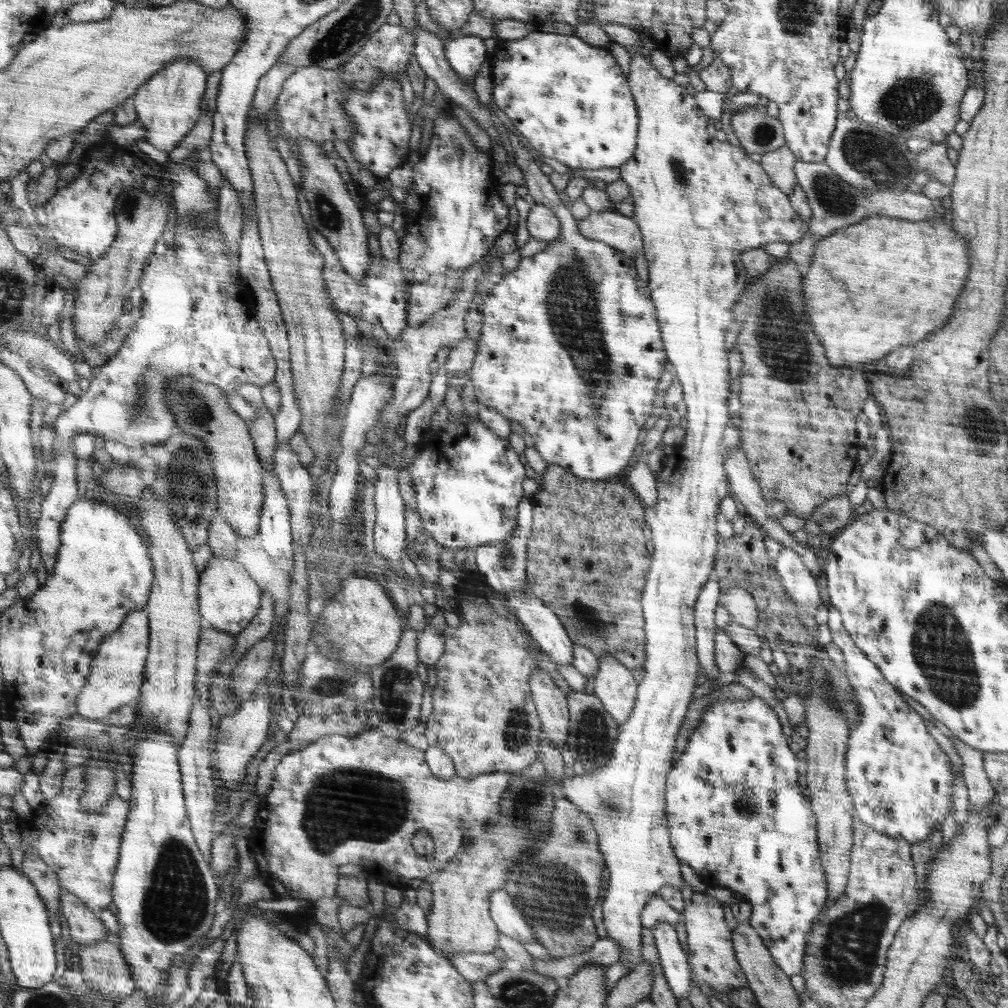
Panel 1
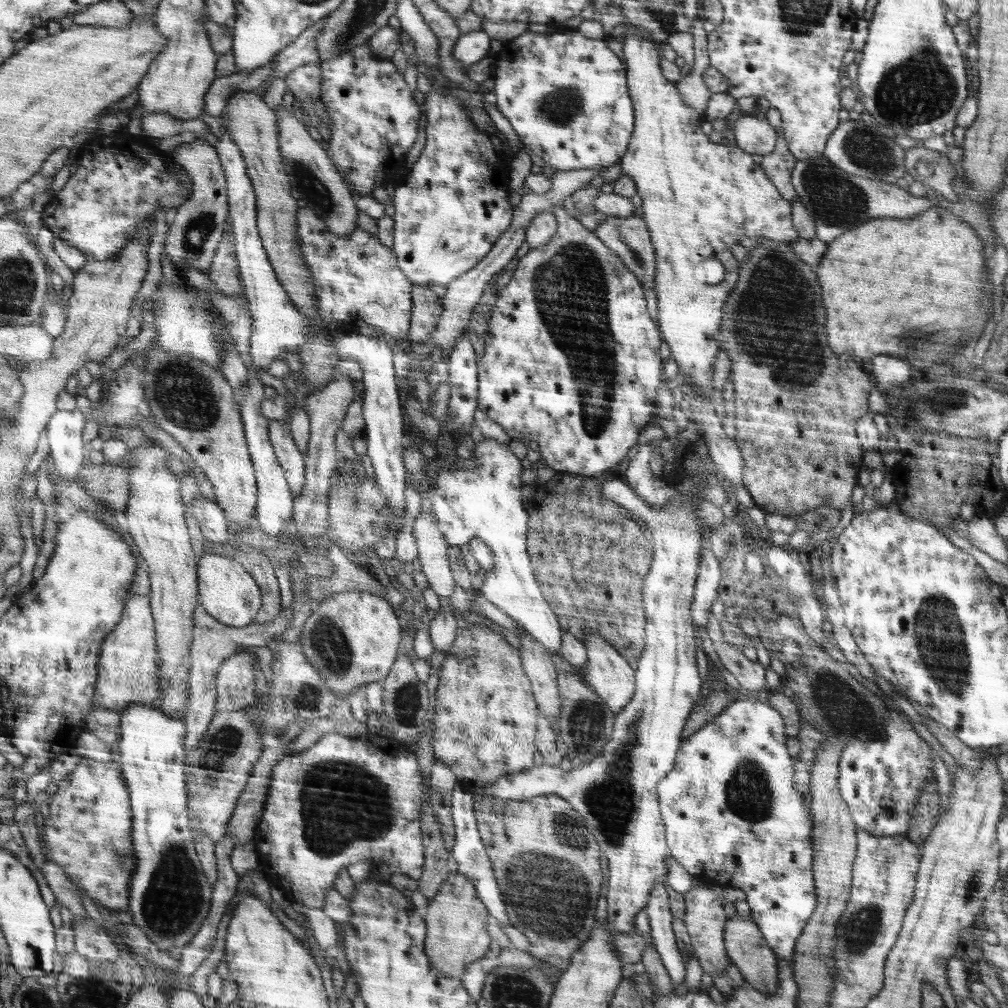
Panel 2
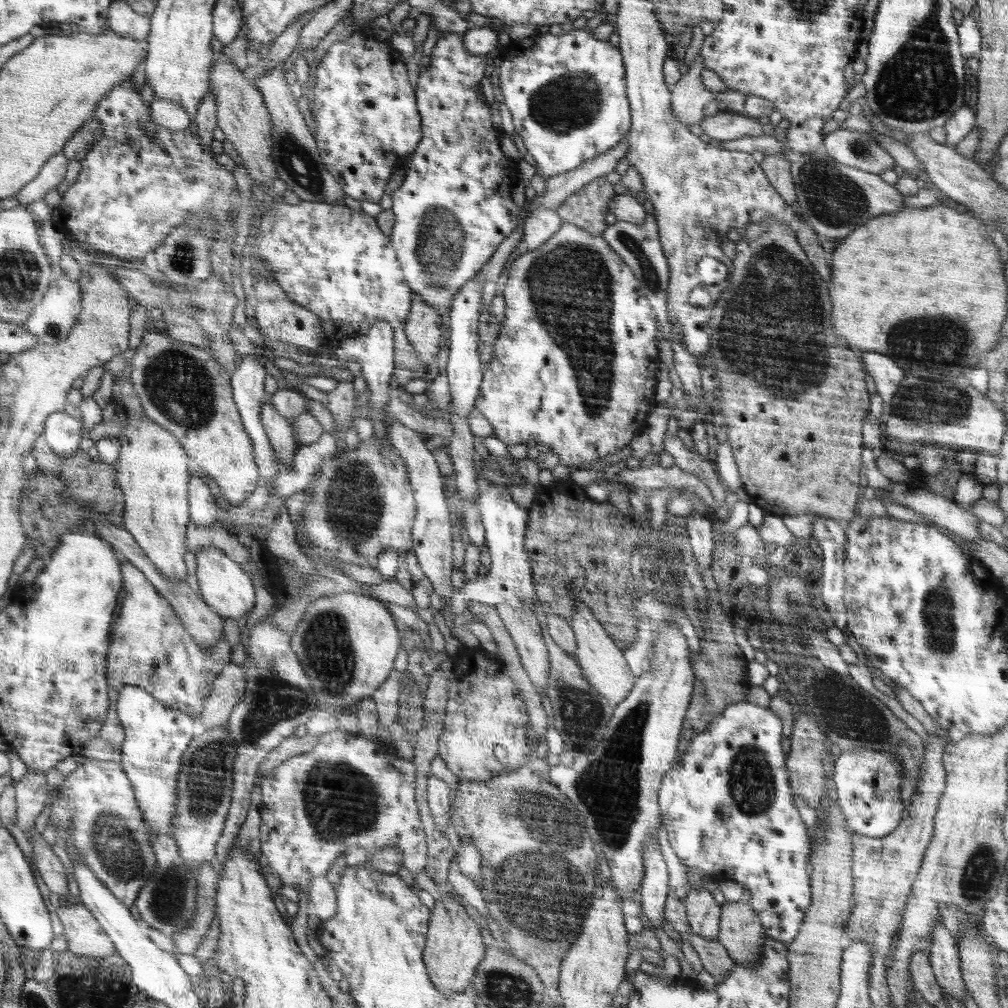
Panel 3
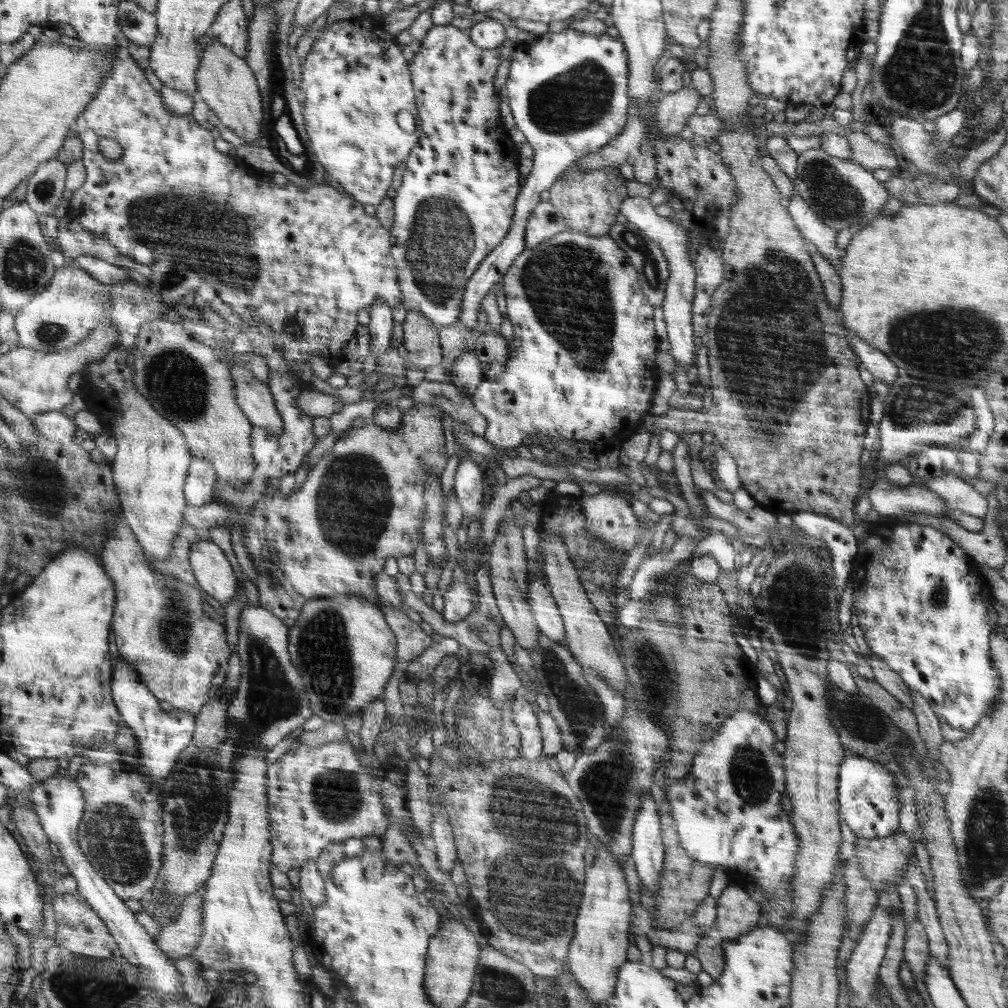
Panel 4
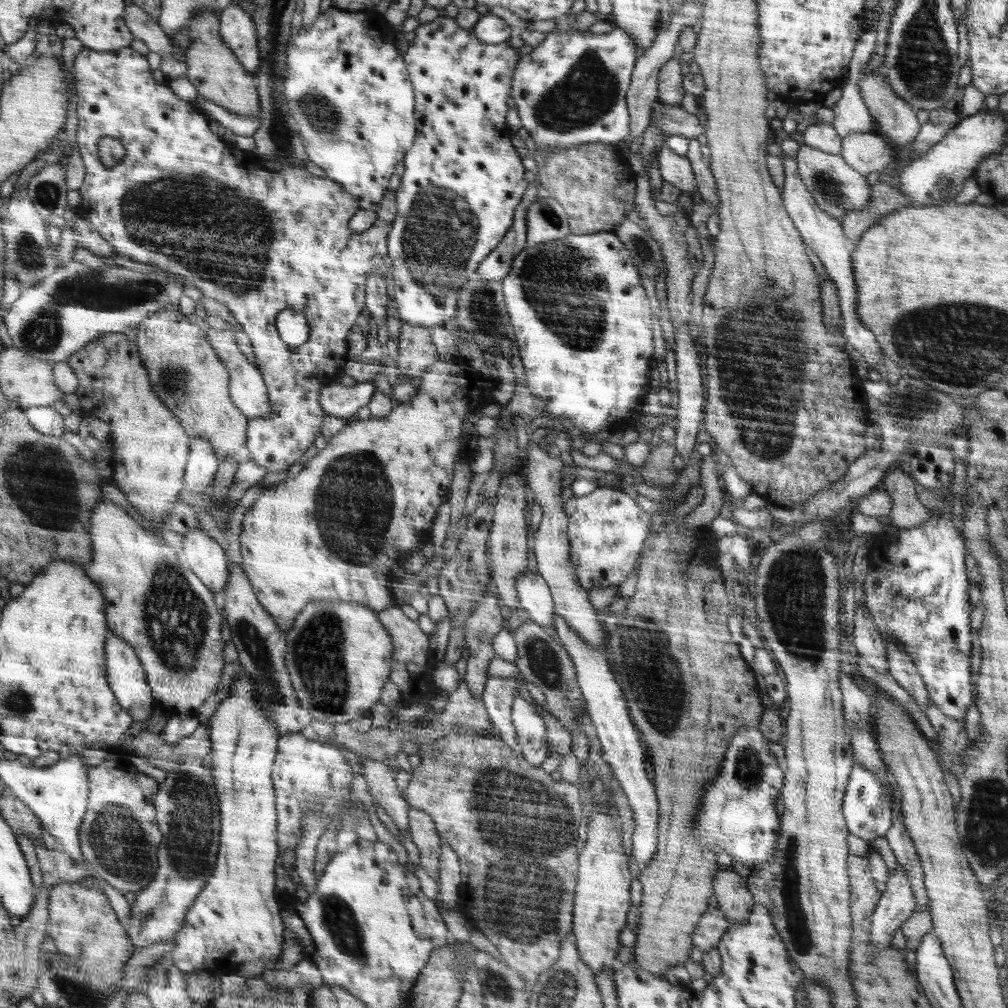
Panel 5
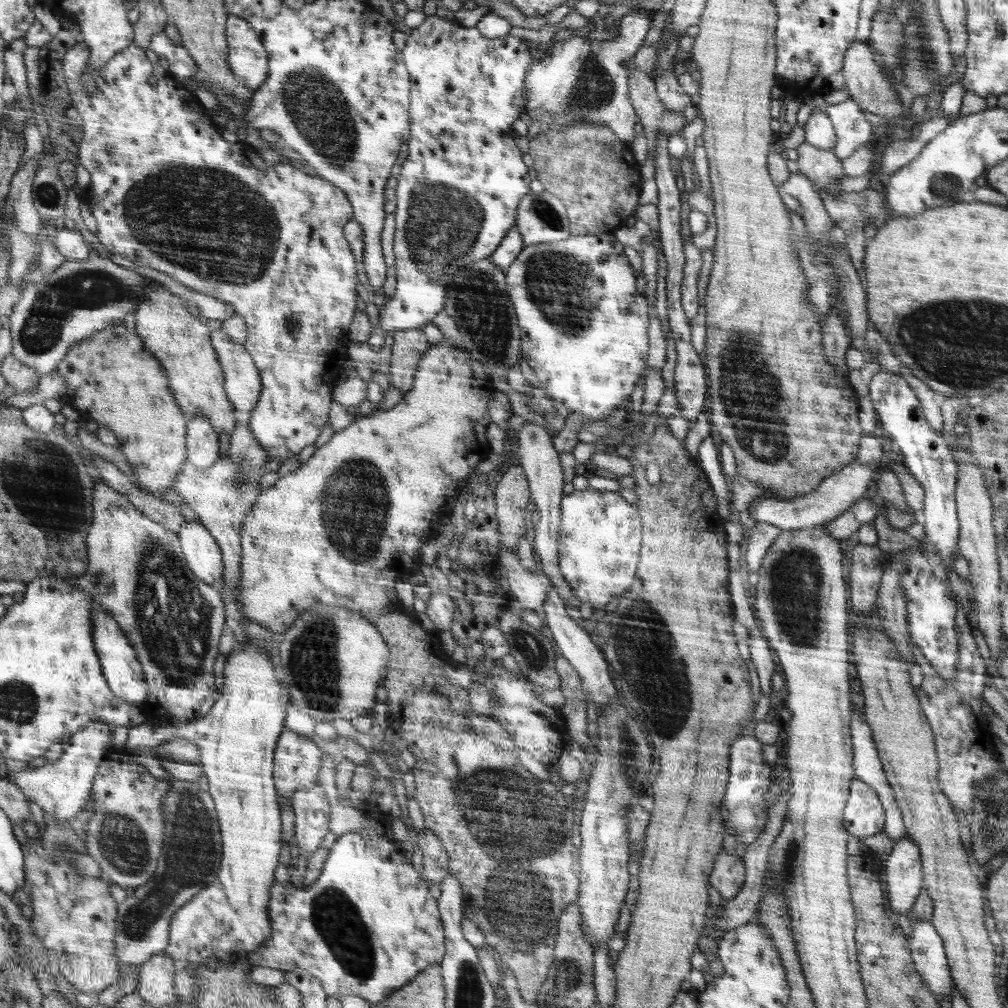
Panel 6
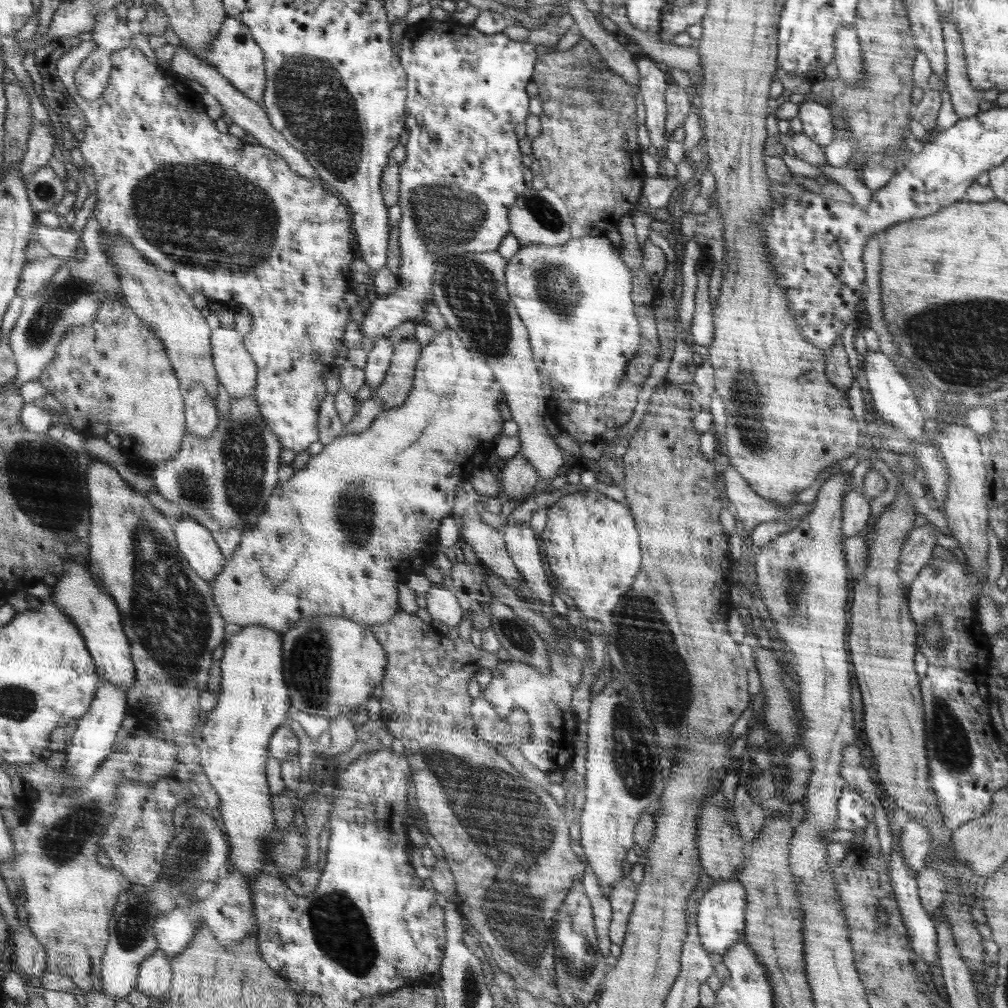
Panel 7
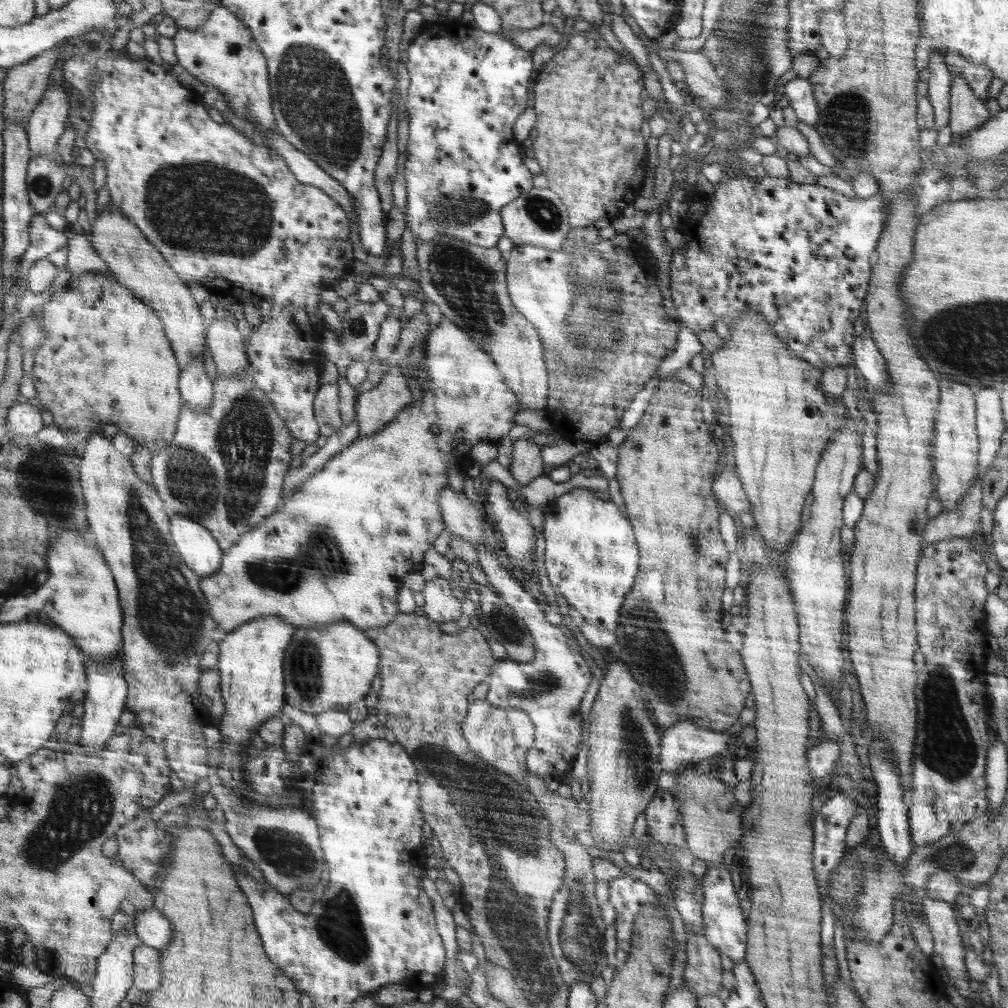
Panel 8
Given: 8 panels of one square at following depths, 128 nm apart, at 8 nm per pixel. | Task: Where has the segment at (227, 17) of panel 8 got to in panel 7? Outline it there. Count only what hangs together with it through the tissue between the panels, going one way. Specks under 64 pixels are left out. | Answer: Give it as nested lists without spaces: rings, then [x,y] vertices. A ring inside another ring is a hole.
[[[229,16],[221,36],[212,44],[209,53],[205,56],[206,62],[214,65],[220,73],[232,81],[238,91],[244,93],[250,100],[262,102],[265,98],[265,87],[268,78],[265,76],[264,49],[253,39],[250,30],[237,17]]]

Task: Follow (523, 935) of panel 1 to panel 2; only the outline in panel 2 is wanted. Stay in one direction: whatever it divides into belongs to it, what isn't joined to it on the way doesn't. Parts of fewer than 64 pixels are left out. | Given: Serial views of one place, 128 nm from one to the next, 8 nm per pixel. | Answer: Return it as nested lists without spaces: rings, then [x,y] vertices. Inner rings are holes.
[[[460,783],[452,791],[452,815],[453,823],[456,825],[456,843],[450,852],[456,862],[458,869],[456,872],[469,876],[477,887],[477,895],[485,903],[486,908],[492,918],[498,925],[506,924],[511,926],[509,913],[506,912],[505,897],[502,896],[501,889],[498,888],[496,878],[493,874],[492,864],[489,862],[487,851],[484,849],[477,822],[474,816],[472,791],[467,785]]]

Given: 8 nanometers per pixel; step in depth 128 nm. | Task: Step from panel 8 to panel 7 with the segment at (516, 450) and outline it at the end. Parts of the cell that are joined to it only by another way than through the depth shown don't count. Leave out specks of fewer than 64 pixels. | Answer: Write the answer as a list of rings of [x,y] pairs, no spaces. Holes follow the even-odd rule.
[[[516,454],[506,462],[502,470],[502,478],[504,494],[508,494],[510,500],[514,500],[517,505],[525,500],[526,494],[532,493],[540,479],[537,469],[522,454]]]

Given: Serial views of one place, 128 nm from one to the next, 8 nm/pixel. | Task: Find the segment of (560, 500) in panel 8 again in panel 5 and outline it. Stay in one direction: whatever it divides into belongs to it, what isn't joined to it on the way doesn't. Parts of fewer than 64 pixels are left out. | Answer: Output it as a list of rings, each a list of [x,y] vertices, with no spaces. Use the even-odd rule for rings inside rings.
[[[599,487],[584,496],[574,496],[564,502],[569,517],[569,539],[572,541],[572,561],[578,580],[584,588],[619,586],[634,571],[644,540],[649,538],[652,518],[620,488]]]

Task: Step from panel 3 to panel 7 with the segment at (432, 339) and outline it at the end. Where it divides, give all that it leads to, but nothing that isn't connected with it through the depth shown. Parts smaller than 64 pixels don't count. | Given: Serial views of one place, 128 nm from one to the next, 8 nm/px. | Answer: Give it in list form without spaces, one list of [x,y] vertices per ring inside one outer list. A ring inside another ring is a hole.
[[[402,340],[394,344],[394,354],[385,382],[373,391],[374,397],[382,399],[382,412],[402,406],[413,390],[417,360],[422,346],[415,340]]]

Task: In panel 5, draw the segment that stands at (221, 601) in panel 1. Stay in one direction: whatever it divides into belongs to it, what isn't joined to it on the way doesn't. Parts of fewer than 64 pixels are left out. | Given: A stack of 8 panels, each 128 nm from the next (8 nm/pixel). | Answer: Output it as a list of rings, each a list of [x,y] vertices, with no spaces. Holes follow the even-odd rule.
[[[204,529],[192,530],[185,535],[183,557],[210,590],[225,592],[232,573],[230,559],[220,542]]]

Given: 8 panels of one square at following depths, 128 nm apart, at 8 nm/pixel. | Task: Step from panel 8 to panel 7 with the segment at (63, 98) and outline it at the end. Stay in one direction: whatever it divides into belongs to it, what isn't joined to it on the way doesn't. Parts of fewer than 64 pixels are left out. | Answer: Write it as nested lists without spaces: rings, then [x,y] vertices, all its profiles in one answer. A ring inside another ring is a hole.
[[[44,123],[34,125],[30,136],[30,148],[22,161],[22,176],[26,178],[26,184],[37,175],[40,168],[48,166],[54,156],[54,144],[57,140],[52,136],[50,127]]]

